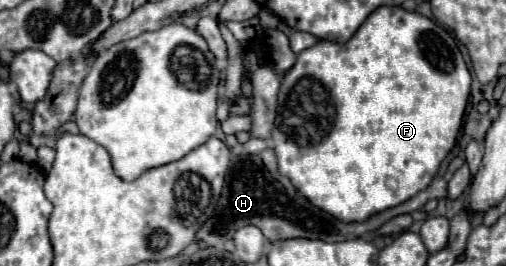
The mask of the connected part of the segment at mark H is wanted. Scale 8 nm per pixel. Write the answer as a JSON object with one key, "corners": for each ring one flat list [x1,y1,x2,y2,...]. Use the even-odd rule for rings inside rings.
{"corners":[[241,154,241,156,233,156,231,158,231,166,227,170,225,176,225,186,219,198,219,206,215,210,215,214,211,216,209,224,203,224,201,230,197,232,197,240,203,240,205,246,223,246,225,240,231,240,235,230,247,224,255,224,263,230,263,234,269,240,283,240,283,238,317,238,317,240,325,240,325,242,337,242,337,240,353,240,359,236,367,236,369,232,379,230,387,220,391,220,393,216,399,214,407,214,407,212,415,212,419,210,427,200,433,198,445,198,447,196,447,180,443,178,435,178,423,192,419,192,417,196,413,196,411,200,389,208,385,212,379,212,375,216,371,216,365,222,339,222,337,218,333,218,331,214,315,208,313,204,309,204,309,200,303,198,303,202,293,202,285,188,269,174,269,170,263,166,259,156,249,156,249,154]]}

